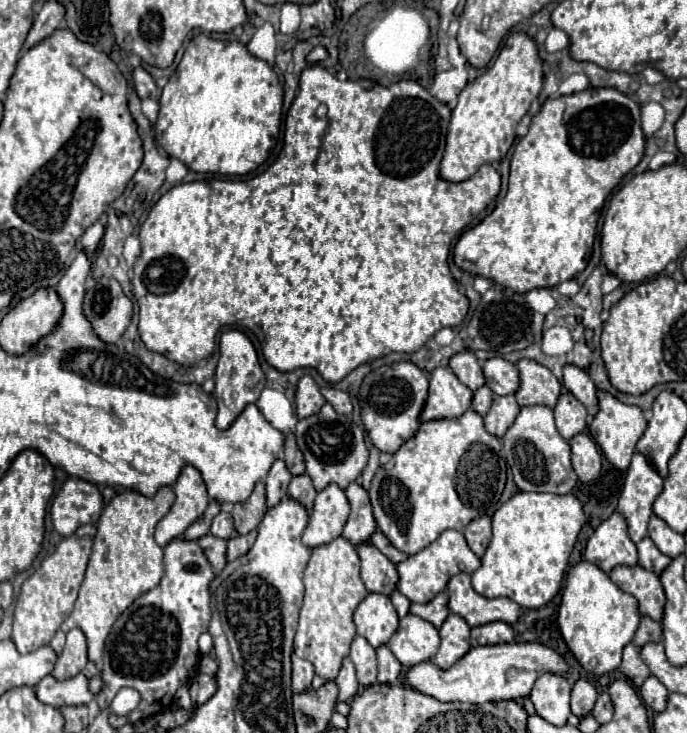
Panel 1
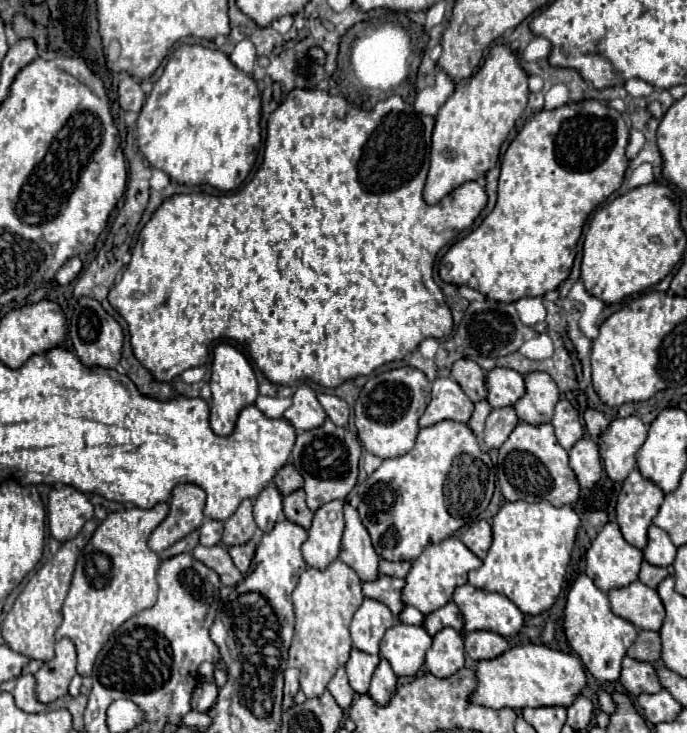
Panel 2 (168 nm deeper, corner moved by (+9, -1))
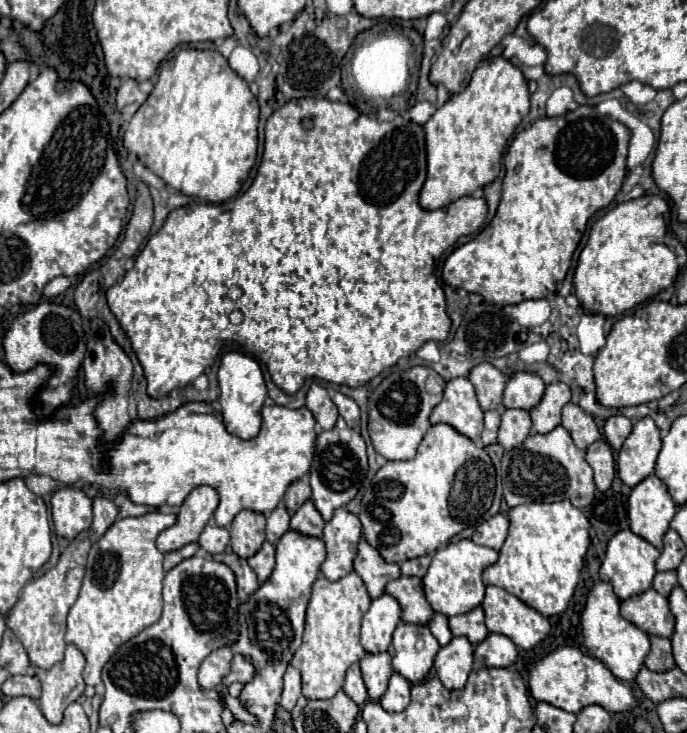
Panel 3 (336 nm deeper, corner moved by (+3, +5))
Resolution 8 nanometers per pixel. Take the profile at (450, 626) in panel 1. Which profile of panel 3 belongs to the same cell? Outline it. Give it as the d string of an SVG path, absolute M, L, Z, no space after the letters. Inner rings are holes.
M452 638L452 642L436 654L434 672L448 690L464 688L474 664L474 646L464 638Z

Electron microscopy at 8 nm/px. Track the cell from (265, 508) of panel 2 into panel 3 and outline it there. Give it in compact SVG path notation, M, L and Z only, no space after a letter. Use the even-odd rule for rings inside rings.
M278 506L274 512L266 514L266 540L270 544L276 546L276 542L280 540L280 536L284 536L284 532L290 530L290 514L284 506Z

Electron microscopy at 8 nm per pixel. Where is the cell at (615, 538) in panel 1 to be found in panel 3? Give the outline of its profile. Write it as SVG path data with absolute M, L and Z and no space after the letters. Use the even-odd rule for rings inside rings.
M620 530L606 548L606 558L600 566L600 578L604 582L610 582L616 596L620 598L620 602L638 596L642 592L646 592L648 588L652 588L652 578L656 574L656 560L660 556L660 550L656 550L650 542L646 542L644 538L636 536L630 530Z

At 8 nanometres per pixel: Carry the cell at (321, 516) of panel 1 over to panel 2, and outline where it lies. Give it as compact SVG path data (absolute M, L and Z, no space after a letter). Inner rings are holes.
M342 500L328 502L314 512L308 538L302 544L302 554L308 566L324 570L332 560L338 558L340 538L344 532Z

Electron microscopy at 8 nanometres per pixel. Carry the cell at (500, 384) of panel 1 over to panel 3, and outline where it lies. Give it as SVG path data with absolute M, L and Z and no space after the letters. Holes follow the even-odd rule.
M516 372L508 378L504 390L504 408L518 408L518 410L532 410L544 394L546 384L540 376L532 372Z

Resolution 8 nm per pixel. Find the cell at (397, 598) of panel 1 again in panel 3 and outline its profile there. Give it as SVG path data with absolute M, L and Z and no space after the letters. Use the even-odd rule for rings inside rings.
M434 614L434 618L432 618L432 622L430 622L428 628L432 630L432 634L436 636L436 640L438 640L442 646L452 640L452 632L450 632L450 628L448 628L448 618L446 618L444 614Z

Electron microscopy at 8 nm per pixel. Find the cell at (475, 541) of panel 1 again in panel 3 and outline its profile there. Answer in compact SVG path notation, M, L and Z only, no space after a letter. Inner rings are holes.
M496 514L490 520L486 520L484 524L480 524L472 536L472 540L476 544L500 550L504 540L508 536L508 516L504 514Z

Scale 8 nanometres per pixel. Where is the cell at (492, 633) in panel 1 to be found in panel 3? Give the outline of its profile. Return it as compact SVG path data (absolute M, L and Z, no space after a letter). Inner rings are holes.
M490 634L474 650L476 664L480 668L508 668L516 662L518 650L514 642L502 634Z

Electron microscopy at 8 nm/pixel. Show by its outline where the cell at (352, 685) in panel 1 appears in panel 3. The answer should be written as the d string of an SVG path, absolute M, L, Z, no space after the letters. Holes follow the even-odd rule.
M352 664L346 672L346 682L342 688L358 706L364 706L368 702L368 692L366 692L366 684L362 680L362 672L358 664Z

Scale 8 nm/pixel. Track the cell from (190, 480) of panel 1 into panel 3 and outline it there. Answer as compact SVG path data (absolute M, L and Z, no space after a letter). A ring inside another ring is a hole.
M200 486L190 492L190 496L180 506L180 514L174 526L160 532L156 546L162 554L180 550L182 546L196 542L210 516L218 508L218 492L210 486Z

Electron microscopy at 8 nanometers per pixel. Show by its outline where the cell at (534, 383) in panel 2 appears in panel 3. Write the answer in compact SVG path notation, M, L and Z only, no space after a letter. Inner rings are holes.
M562 382L546 386L542 402L530 410L534 432L548 434L562 424L562 408L570 402L570 388Z

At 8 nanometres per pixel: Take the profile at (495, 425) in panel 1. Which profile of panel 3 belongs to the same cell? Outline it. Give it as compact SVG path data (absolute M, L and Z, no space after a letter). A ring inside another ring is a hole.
M504 410L502 424L498 430L498 444L504 450L518 448L532 430L532 418L526 410Z

